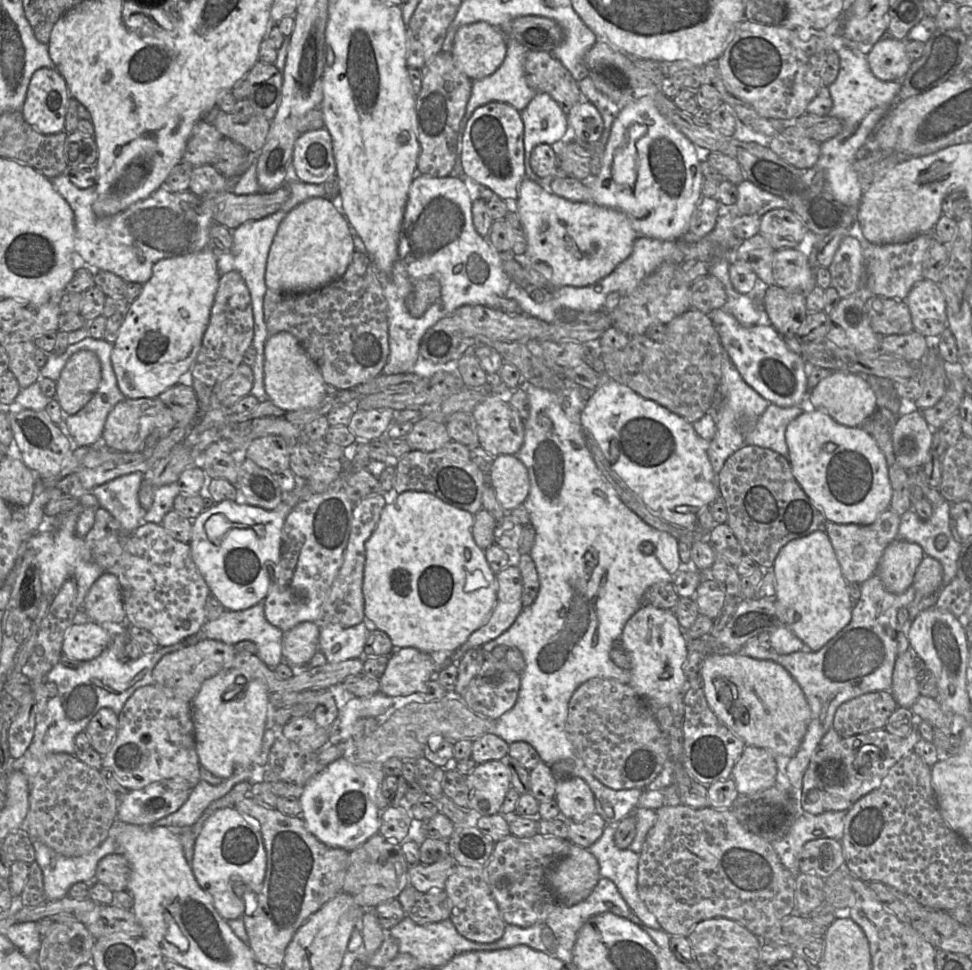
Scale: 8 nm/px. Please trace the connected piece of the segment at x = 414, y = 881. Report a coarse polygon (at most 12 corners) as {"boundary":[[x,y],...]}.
{"boundary":[[450,854],[408,867],[420,893],[443,890],[456,863]]}

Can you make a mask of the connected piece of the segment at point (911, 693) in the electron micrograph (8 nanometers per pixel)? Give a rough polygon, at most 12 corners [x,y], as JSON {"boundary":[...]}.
{"boundary":[[914,653],[897,656],[890,692],[899,707],[920,696]]}

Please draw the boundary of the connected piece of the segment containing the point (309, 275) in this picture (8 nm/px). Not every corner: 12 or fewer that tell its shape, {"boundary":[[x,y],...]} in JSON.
{"boundary":[[327,198],[287,213],[267,289],[319,289],[345,273],[352,228]]}

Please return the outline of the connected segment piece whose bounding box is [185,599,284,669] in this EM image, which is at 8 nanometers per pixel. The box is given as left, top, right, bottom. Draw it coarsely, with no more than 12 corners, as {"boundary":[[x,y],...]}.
{"boundary":[[264,599],[206,621],[189,644],[249,640],[269,668],[283,661],[283,631],[265,617]]}

